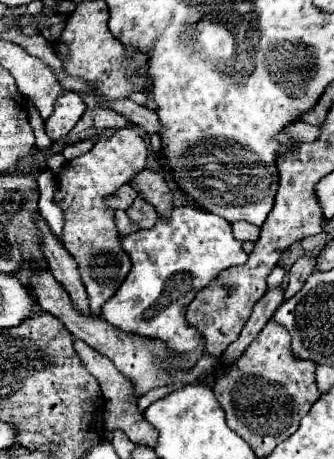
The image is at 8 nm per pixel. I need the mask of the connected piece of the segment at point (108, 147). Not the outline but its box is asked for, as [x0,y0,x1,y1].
[54,127,146,315]

